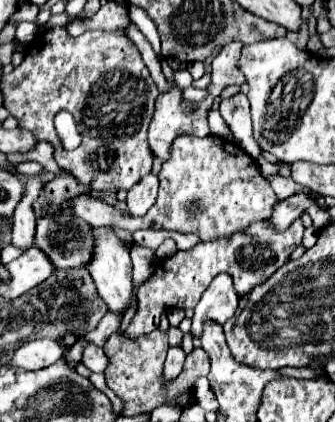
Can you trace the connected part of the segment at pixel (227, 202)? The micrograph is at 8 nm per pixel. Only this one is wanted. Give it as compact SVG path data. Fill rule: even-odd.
M190 135L176 137L170 147L170 157L164 161L158 179L160 189L156 202L144 217L124 215L116 207L88 193L68 199L68 211L86 223L92 223L92 227L108 225L128 231L166 229L194 233L200 237L200 241L212 241L234 235L236 231L244 231L248 223L268 219L274 203L278 201L276 193L262 177L256 161L244 153L240 145L212 135L204 139Z

